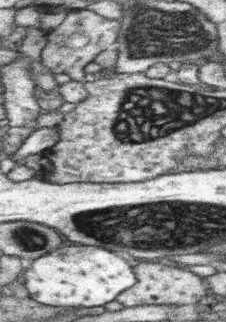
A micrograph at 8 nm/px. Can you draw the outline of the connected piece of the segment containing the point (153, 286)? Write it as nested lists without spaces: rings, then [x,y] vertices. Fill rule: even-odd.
[[[135,260],[135,273],[139,278],[135,288],[129,288],[127,292],[123,292],[123,296],[119,296],[119,302],[125,306],[145,306],[145,304],[192,304],[195,306],[210,293],[206,279],[189,270],[178,268],[173,263],[165,264],[159,260],[143,262]]]

